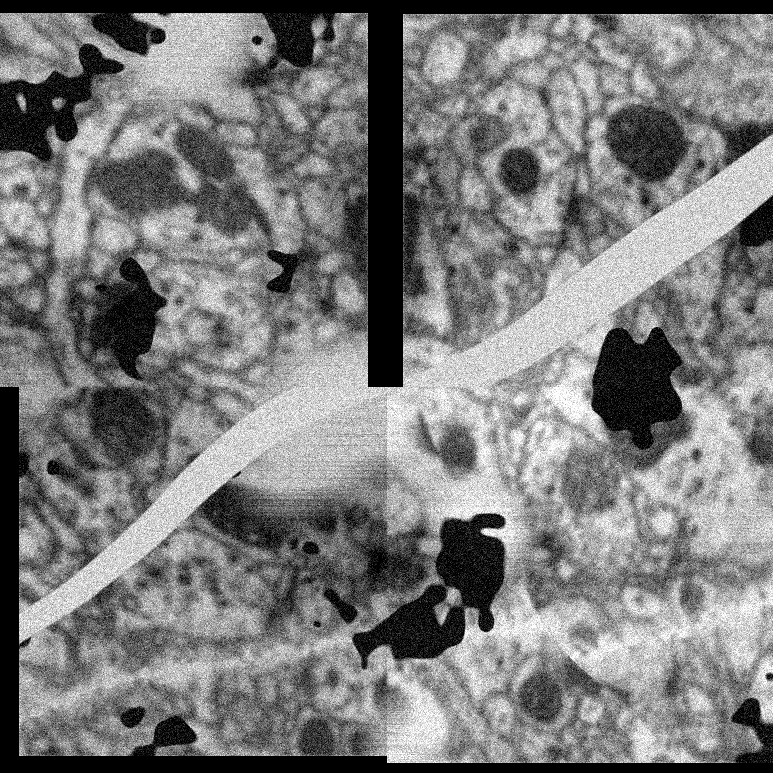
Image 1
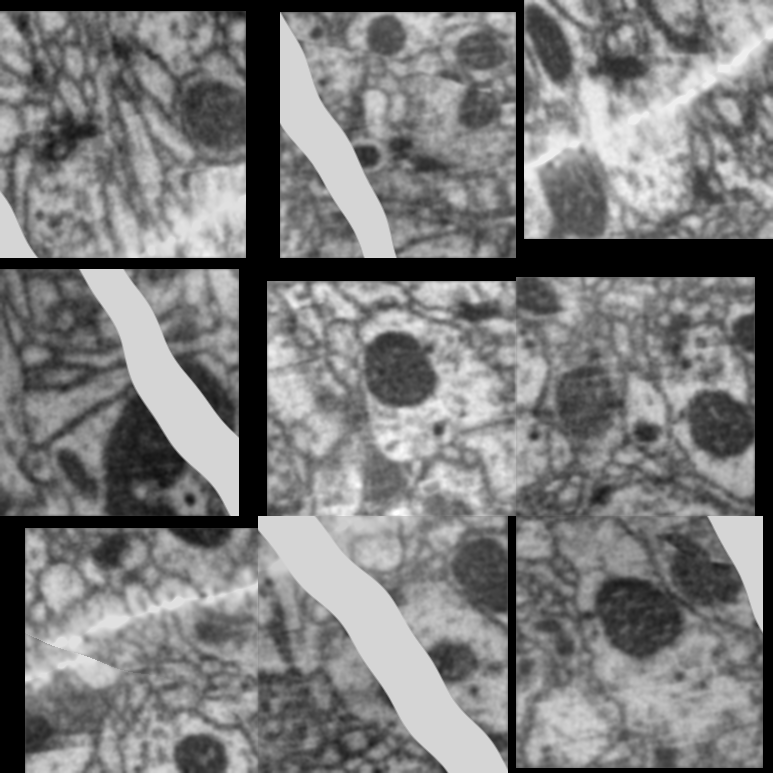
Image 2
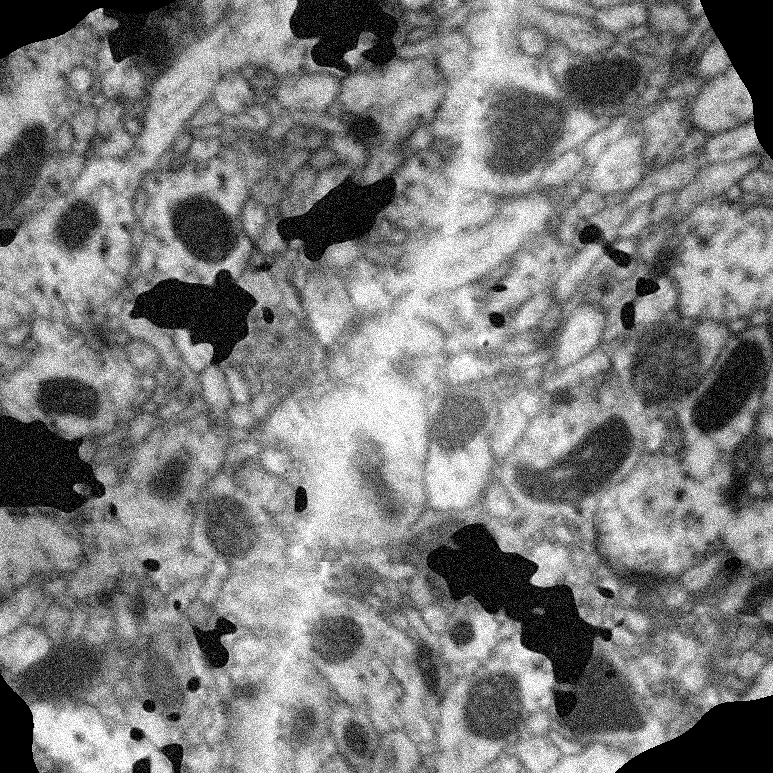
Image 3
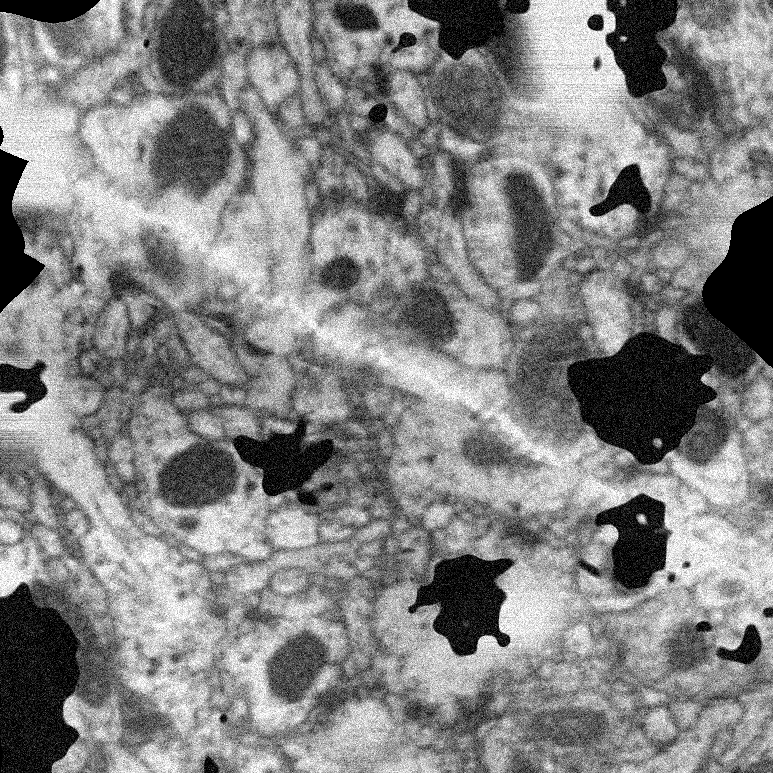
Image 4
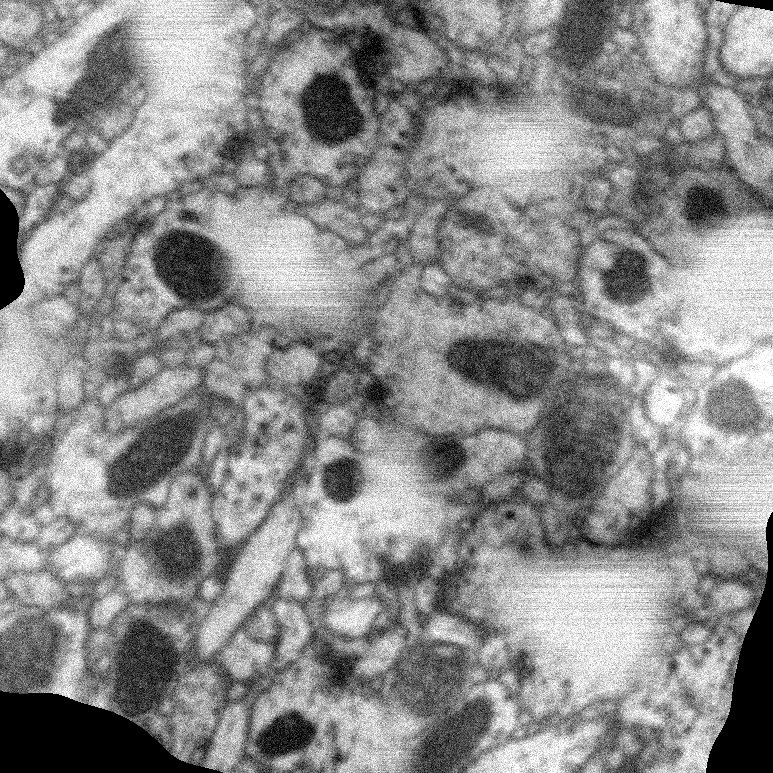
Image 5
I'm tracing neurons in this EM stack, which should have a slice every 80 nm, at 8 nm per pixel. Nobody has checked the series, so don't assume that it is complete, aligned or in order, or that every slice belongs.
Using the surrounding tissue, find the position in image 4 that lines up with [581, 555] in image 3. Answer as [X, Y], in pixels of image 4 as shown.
[607, 261]

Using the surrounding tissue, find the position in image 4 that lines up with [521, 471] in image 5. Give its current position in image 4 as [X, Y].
[508, 323]

